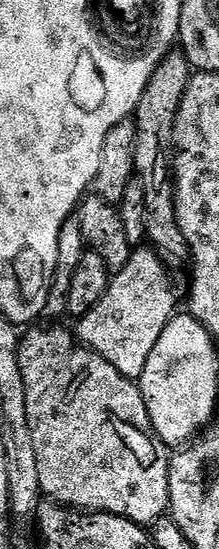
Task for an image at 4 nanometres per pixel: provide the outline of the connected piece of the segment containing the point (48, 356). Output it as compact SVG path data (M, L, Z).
M47 327L44 331L31 331L28 335L24 334L19 341L19 364L21 365L21 377L25 381L25 413L29 417L29 434L33 436L33 450L37 456L37 474L41 480L41 489L43 495L48 500L54 501L68 509L74 509L80 513L98 513L101 515L116 515L117 517L125 517L129 521L140 525L154 524L155 520L162 519L168 514L169 511L169 477L167 476L167 468L169 466L169 455L166 450L161 446L153 425L149 421L149 409L145 409L145 397L141 393L138 382L133 379L127 379L120 371L113 369L113 365L109 365L109 361L105 361L105 357L101 357L97 352L91 351L88 347L82 346L77 342L76 336L71 335L63 327Z

